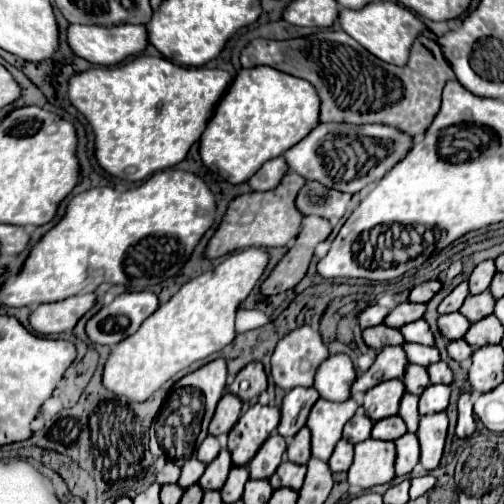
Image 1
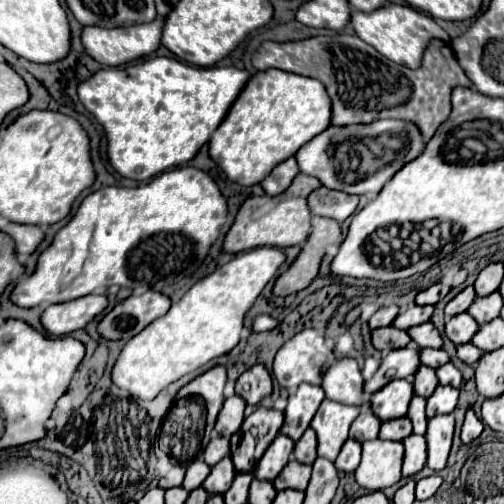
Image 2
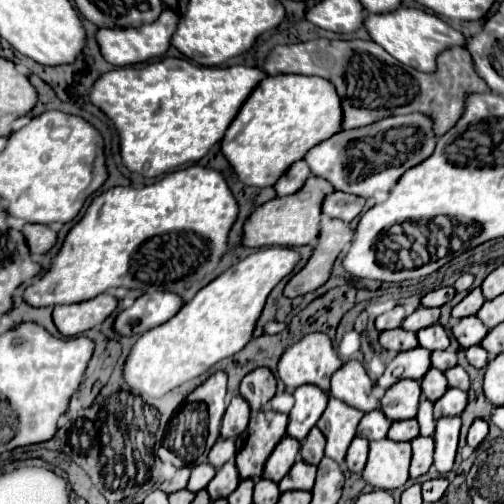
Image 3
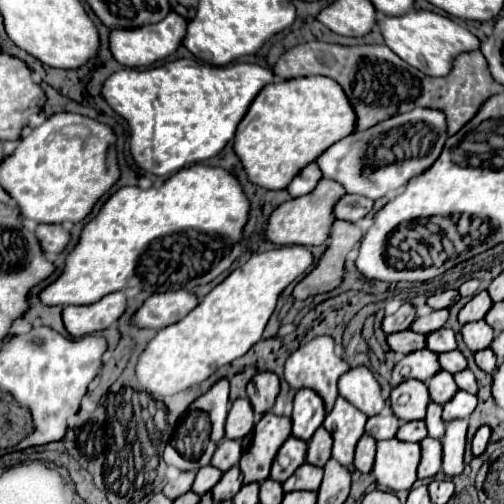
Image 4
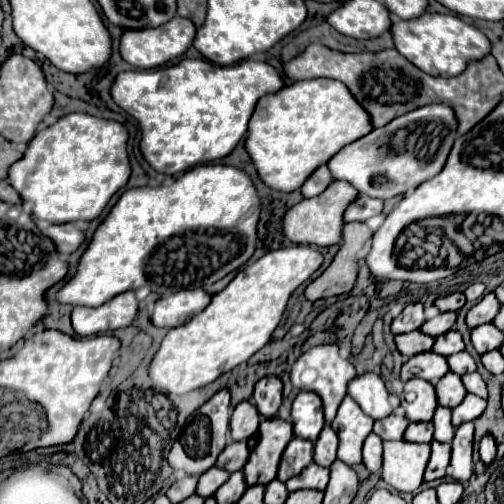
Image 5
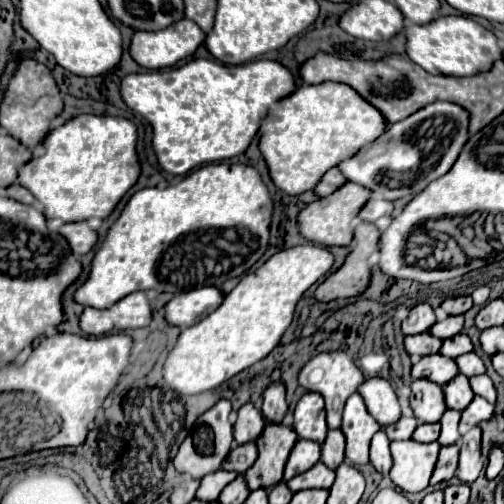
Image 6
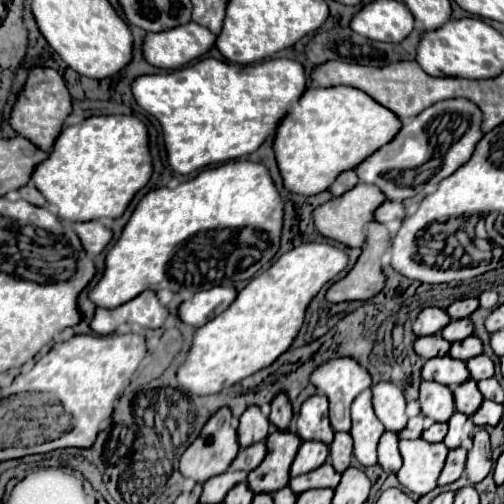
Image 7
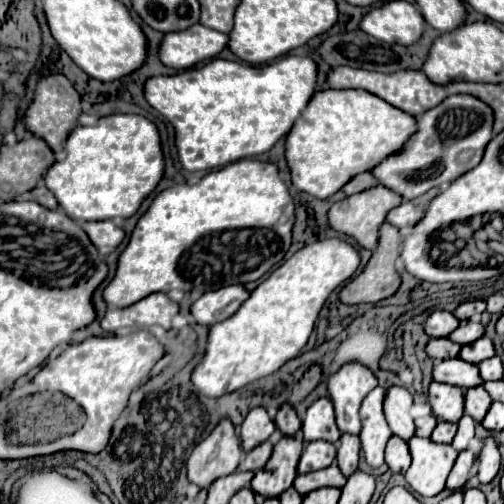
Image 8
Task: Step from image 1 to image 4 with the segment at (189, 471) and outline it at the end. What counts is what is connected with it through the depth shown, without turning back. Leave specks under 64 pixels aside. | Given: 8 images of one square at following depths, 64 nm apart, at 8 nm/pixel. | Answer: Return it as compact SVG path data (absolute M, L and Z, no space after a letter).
M204 466L196 472L196 478L194 478L194 484L192 484L192 492L196 494L204 494L204 492L210 492L210 488L220 480L222 472L214 466Z

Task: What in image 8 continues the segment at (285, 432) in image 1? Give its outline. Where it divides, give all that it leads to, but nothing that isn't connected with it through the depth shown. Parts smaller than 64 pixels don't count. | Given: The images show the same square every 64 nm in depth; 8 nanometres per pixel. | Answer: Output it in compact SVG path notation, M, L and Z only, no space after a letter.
M318 398L308 406L306 416L302 420L302 438L304 442L312 440L338 442L340 430L336 428L334 422L334 408L330 398Z

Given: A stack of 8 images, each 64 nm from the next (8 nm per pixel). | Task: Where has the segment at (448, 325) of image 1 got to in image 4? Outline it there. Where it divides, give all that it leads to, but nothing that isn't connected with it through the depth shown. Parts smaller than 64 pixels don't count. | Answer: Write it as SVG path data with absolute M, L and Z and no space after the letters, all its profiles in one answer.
M476 320L476 322L472 322L472 324L464 324L462 330L460 330L460 334L462 334L464 344L466 344L472 352L482 350L482 348L488 348L488 344L492 342L492 338L496 336L494 330L492 330L484 320Z

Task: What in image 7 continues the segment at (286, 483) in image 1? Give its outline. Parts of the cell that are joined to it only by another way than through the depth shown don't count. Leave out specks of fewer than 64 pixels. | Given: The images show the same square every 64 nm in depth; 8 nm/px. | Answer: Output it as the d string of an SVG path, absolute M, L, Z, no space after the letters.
M324 462L320 468L308 472L308 474L302 474L302 476L296 476L290 480L290 488L300 494L300 492L306 492L306 490L312 490L312 488L336 488L336 484L340 482L340 474L332 468L330 462Z

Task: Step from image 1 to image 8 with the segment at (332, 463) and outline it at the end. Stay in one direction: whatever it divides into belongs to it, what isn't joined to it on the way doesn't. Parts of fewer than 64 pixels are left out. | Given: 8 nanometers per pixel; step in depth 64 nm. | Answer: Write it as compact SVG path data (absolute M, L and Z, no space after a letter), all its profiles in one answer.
M390 436L388 444L384 448L384 456L386 456L386 464L392 472L404 472L410 466L408 446L398 436Z

